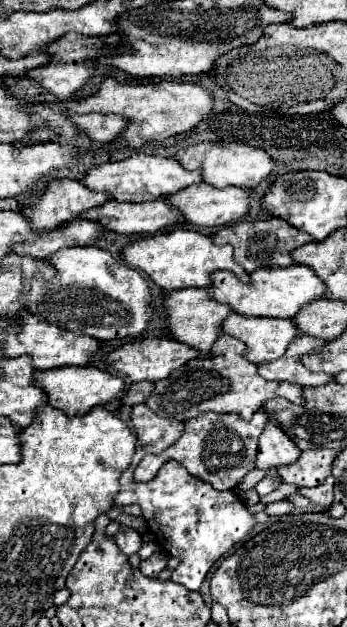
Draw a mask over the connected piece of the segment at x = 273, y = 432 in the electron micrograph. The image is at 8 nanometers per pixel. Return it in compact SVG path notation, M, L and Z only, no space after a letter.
M276 419L268 421L264 433L260 435L258 445L258 469L278 467L278 465L290 465L300 457L300 449L292 445L292 439L286 437L286 433L276 425Z

